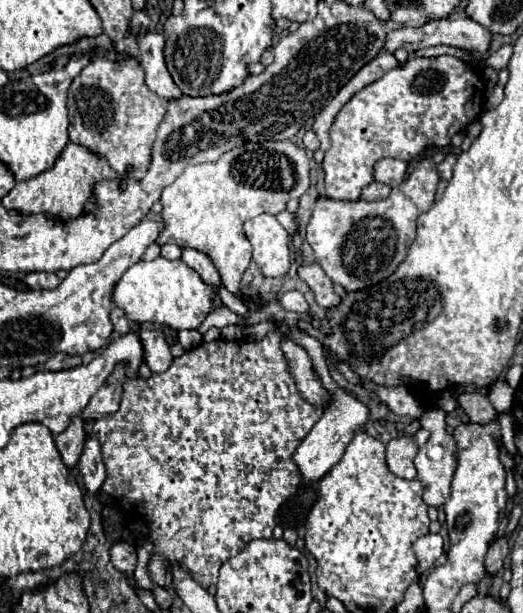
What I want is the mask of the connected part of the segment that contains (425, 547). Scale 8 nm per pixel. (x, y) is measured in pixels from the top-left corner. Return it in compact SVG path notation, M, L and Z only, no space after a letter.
M439 534L421 536L413 544L413 552L417 556L417 572L419 572L419 576L423 576L425 572L429 572L435 566L437 558L443 554L443 538Z

